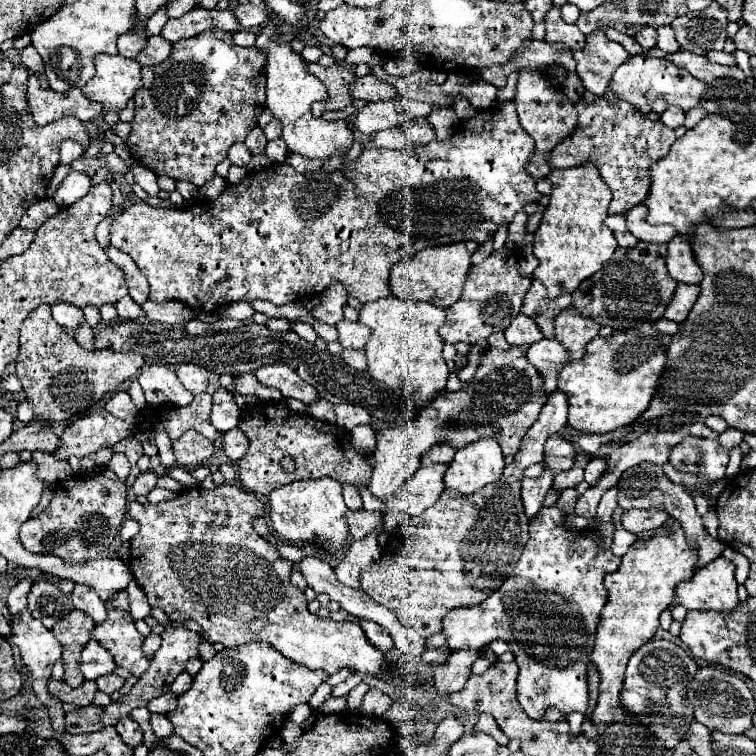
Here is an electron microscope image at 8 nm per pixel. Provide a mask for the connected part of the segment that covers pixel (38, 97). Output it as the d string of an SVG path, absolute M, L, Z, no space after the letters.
M29 74L27 104L29 104L29 112L35 124L39 126L55 122L63 116L75 116L81 122L85 122L103 112L103 106L85 98L79 88L71 88L63 94L57 94L53 90L41 90L39 76L35 74Z

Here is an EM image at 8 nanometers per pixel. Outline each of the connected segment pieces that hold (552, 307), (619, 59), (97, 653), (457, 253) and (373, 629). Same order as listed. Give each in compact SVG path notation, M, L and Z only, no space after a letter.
M533 280L531 288L525 294L521 312L537 322L545 338L553 338L553 322L555 316L563 310L569 308L571 304L571 294L563 294L559 298L547 298L547 290L539 280Z
M595 30L587 34L587 46L583 46L583 50L573 50L573 58L585 90L603 96L611 74L629 58L629 54L621 44L611 42L601 30Z
M91 640L83 648L83 660L81 660L81 672L85 680L95 680L103 674L111 674L117 666L115 660L111 658L111 652L105 650L97 640Z
M455 242L447 246L425 248L413 256L401 258L391 270L391 290L395 296L405 300L425 300L441 308L449 308L461 296L467 268L471 266L471 254L475 252L475 242Z
M361 620L361 628L375 648L379 648L383 652L389 652L389 650L395 648L393 638L387 634L387 630L383 630L383 626L379 626L375 622L369 622L369 620Z

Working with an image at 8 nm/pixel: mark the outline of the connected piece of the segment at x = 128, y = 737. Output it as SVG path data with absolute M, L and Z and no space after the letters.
M129 716L127 718L121 718L115 728L121 734L123 742L129 744L131 748L135 748L135 746L139 746L143 742L143 730L139 728L139 724L133 718L129 718Z

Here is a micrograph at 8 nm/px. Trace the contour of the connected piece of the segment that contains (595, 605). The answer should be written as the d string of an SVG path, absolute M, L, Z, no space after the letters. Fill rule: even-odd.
M557 506L543 508L539 516L529 522L529 540L511 576L501 584L501 588L495 590L479 606L451 610L443 620L443 634L447 636L447 644L453 650L463 646L469 646L469 648L473 646L479 650L493 640L509 642L509 650L513 652L515 662L519 664L517 700L523 706L525 714L535 720L541 720L547 708L551 706L561 710L565 716L571 712L585 714L587 700L589 700L585 672L587 672L589 656L593 652L599 614L607 602L607 588L603 586L603 576L608 573L609 568L618 568L621 563L621 558L615 556L611 549L604 550L599 546L600 540L595 536L595 532L567 530L563 526L563 520L565 520L565 514ZM568 547L584 547L586 552L582 555L571 554L567 550Z

